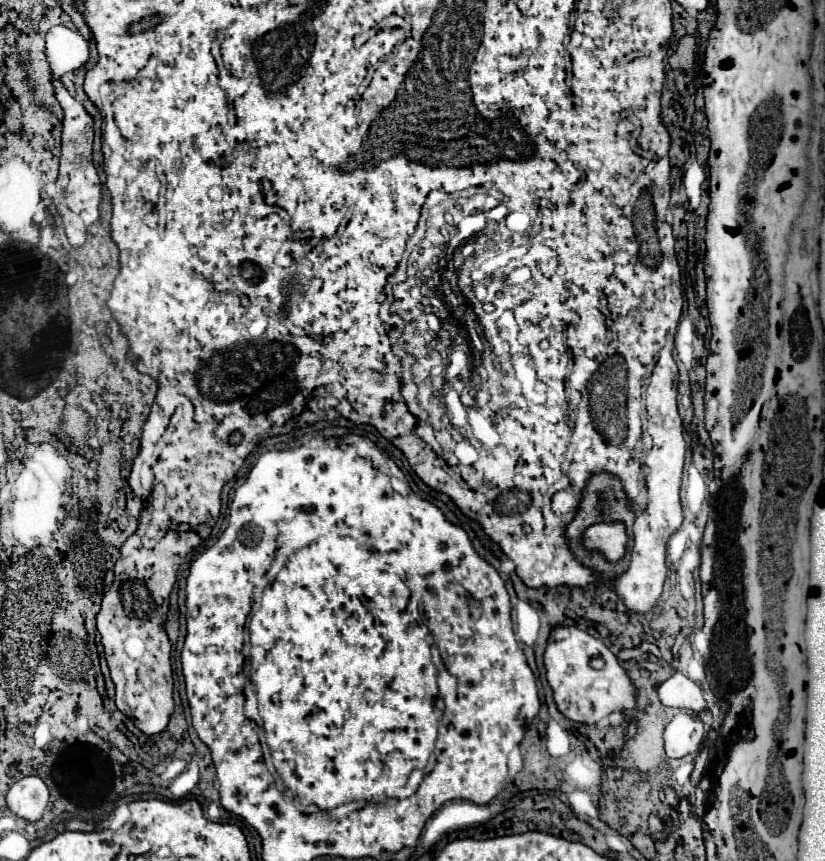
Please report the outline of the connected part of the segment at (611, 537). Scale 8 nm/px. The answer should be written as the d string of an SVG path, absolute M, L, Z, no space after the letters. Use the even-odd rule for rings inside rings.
M603 522L595 524L585 530L585 542L589 550L597 550L605 554L607 560L617 562L625 554L625 544L627 544L627 532L623 524L617 522Z

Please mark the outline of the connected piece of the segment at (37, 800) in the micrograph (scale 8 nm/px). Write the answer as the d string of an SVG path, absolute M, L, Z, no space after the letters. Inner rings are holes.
M27 776L11 786L7 792L9 810L29 822L35 822L43 816L49 802L49 790L39 776Z

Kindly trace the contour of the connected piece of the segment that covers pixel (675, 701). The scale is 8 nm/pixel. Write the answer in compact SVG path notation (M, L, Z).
M675 672L665 682L661 682L657 692L659 692L659 700L661 700L663 706L687 708L695 714L709 708L703 690L691 678L687 678L681 672Z

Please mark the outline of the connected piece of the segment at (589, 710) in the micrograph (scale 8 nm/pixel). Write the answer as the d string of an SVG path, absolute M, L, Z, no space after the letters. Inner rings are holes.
M559 626L550 634L543 661L545 668L547 668L547 680L549 680L553 694L555 694L557 708L569 720L581 722L581 724L597 724L599 718L605 718L613 710L625 708L631 718L629 728L635 728L633 716L635 716L637 688L631 684L629 676L619 666L617 658L601 638L595 638L575 626ZM593 658L603 660L605 666L595 670L591 666Z

